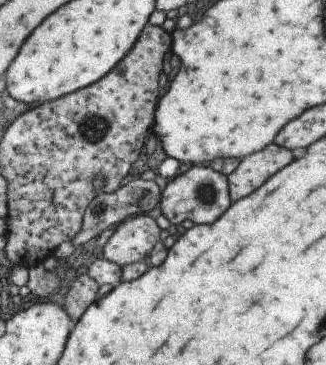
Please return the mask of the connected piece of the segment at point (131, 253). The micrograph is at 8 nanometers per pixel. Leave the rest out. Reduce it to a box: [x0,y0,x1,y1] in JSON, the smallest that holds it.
[103,214,161,267]

